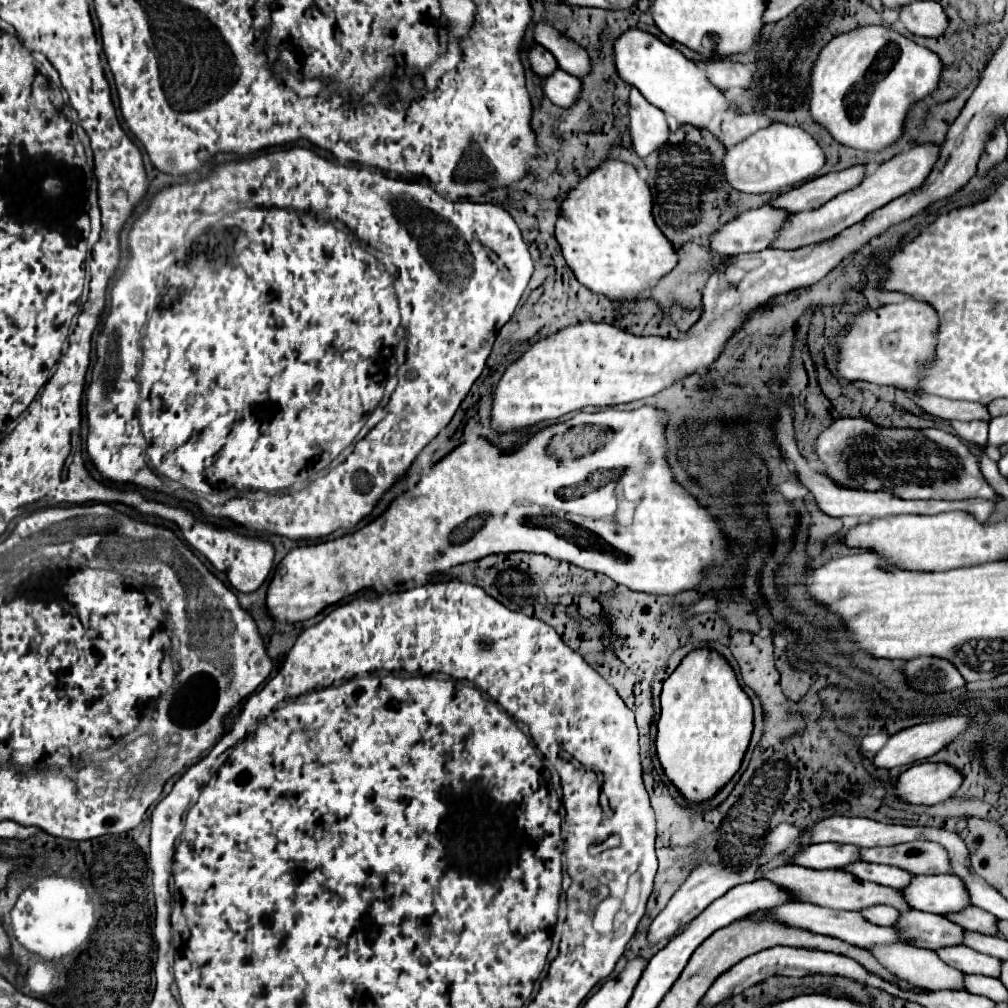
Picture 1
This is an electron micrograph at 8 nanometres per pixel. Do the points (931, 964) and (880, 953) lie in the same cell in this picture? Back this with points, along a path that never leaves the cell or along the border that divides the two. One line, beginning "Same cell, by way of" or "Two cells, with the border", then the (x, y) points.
Same cell, by way of (906, 964)

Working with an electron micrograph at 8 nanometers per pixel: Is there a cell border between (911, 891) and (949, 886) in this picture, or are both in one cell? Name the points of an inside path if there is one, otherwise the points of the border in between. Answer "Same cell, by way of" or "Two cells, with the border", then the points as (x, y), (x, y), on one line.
Same cell, by way of (930, 883)

